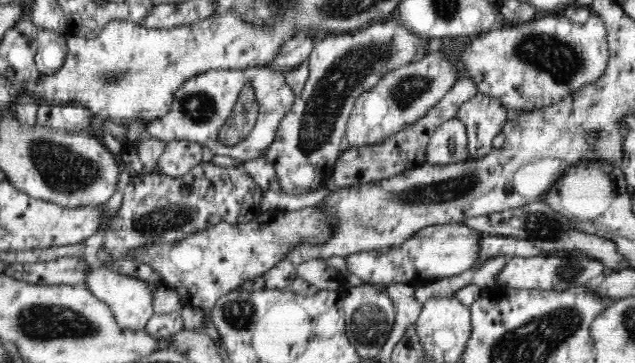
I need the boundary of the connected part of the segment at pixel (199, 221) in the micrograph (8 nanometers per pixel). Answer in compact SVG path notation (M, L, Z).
M202 161L198 166L192 168L180 178L161 175L158 172L148 174L134 174L126 188L124 188L124 198L122 206L116 213L116 218L110 219L110 224L106 229L106 240L102 243L97 256L100 261L108 267L113 267L116 273L124 276L132 276L140 279L141 282L149 283L152 287L153 312L156 314L166 314L167 312L181 312L185 304L180 293L169 287L159 270L156 270L150 262L144 262L142 252L148 246L167 246L194 235L198 231L205 231L209 227L215 227L219 223L245 224L251 222L255 216L260 214L260 201L264 190L258 183L245 172L242 166L222 167L214 165L212 162Z

